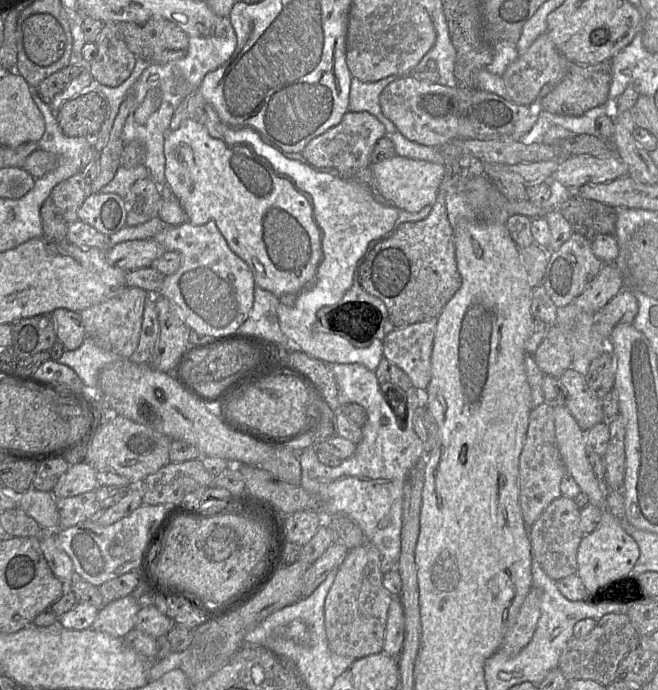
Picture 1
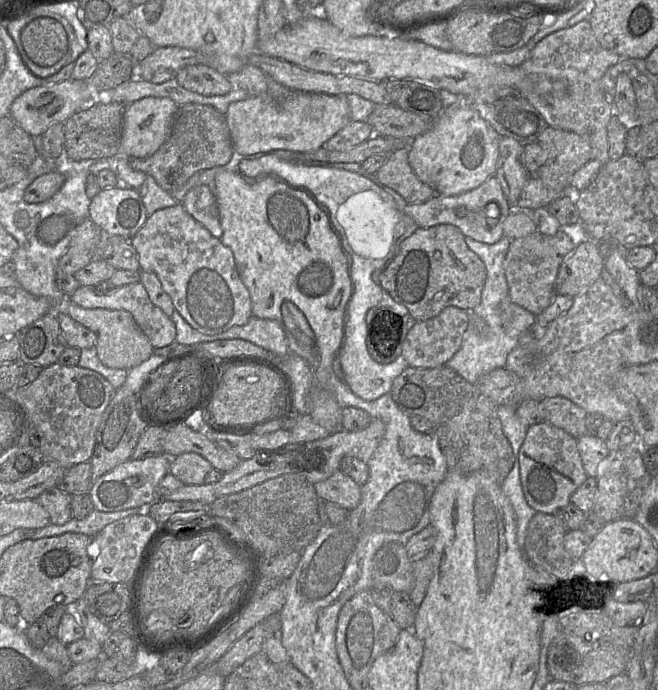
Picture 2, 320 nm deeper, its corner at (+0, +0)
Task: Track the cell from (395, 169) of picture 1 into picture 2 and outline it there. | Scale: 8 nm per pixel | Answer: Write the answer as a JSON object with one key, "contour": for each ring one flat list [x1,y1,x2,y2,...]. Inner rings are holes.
{"contour":[[460,99,458,103,443,108,432,127,414,138,409,148,408,162,419,180,433,188,437,195,457,196,480,186,495,175,500,137,470,104]]}

